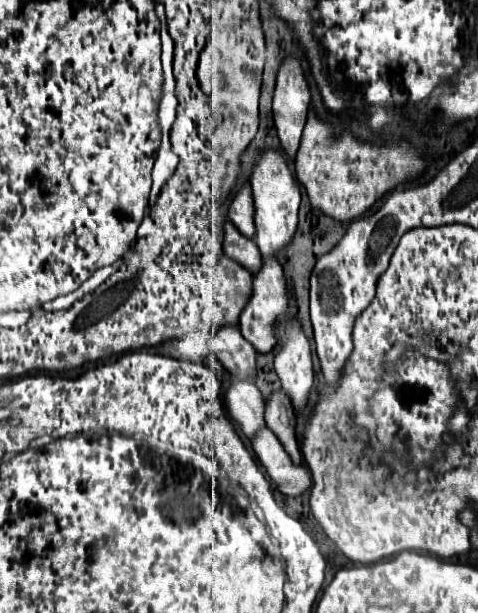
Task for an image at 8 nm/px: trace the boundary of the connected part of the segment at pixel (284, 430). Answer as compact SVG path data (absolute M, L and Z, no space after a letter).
M277 391L269 397L265 405L265 421L267 421L267 427L283 443L283 449L291 455L291 461L301 463L301 451L299 451L299 441L295 433L295 411L283 391Z

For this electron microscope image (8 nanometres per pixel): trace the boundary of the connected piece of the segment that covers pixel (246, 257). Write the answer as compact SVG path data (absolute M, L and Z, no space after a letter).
M225 223L225 241L223 241L225 255L233 261L237 261L247 271L255 273L259 271L259 263L263 263L263 257L259 253L259 247L253 239L241 235L233 223Z

